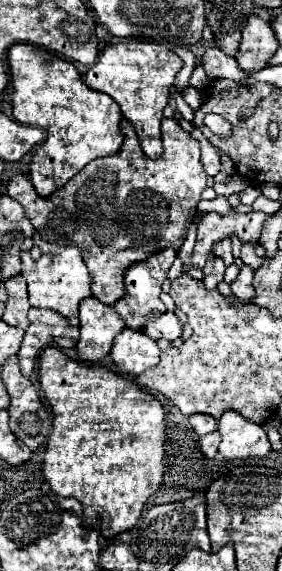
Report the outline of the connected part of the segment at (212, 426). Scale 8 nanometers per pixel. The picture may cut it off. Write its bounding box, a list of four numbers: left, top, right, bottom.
[189,415,217,437]

